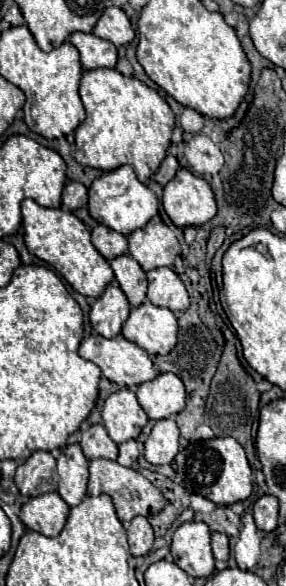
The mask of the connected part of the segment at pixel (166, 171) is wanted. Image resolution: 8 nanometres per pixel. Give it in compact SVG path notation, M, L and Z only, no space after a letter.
M168 154L168 156L164 158L164 162L160 164L160 168L158 168L154 180L164 186L164 184L168 184L168 182L174 178L176 170L178 170L178 160L176 160L172 154Z

